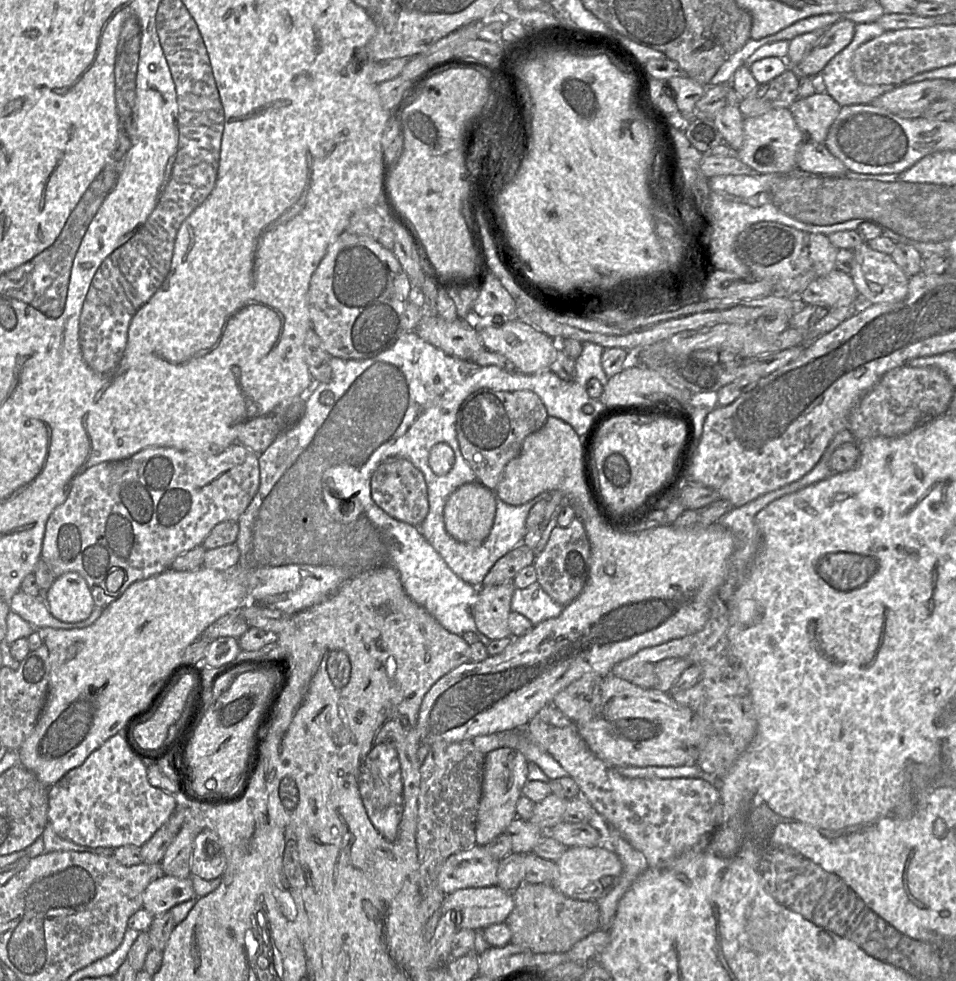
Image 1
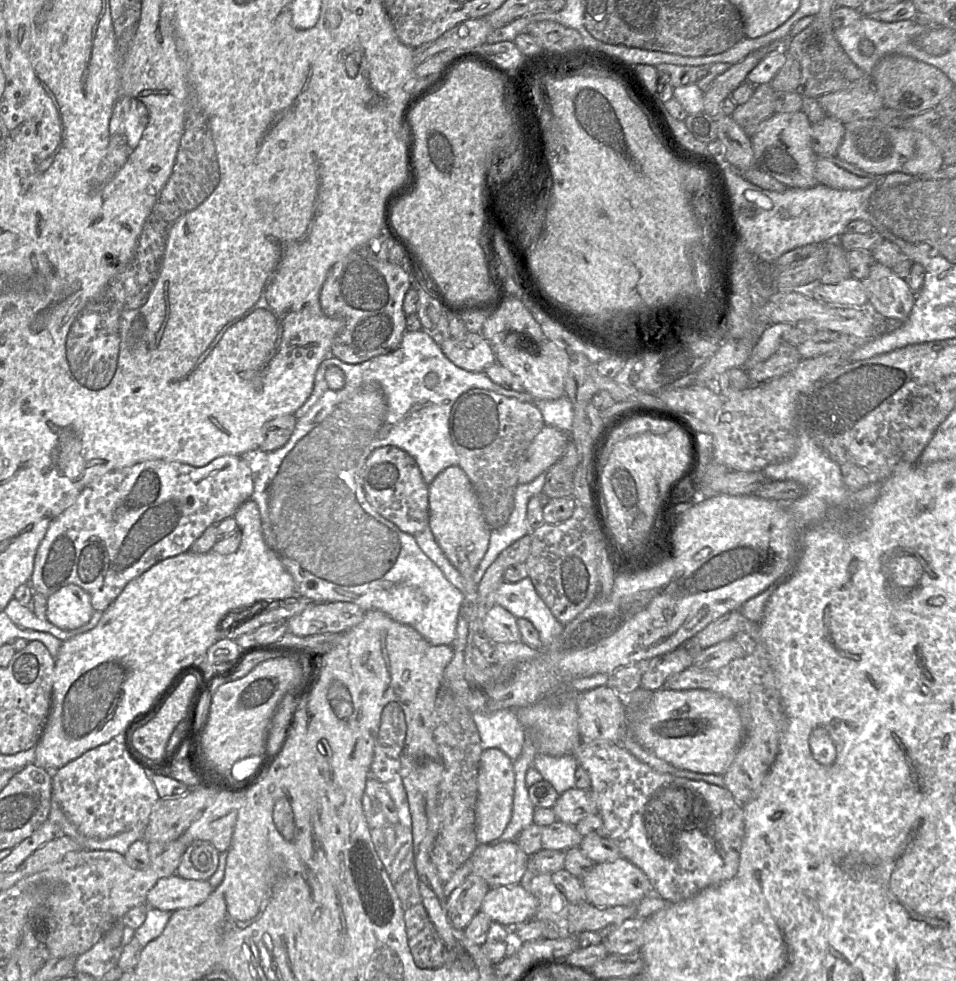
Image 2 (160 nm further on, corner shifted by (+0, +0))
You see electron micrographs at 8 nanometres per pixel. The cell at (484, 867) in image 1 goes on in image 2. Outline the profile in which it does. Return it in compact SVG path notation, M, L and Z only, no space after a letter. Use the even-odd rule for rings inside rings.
M516 841L482 844L470 859L471 873L483 878L490 888L520 883L528 858Z

